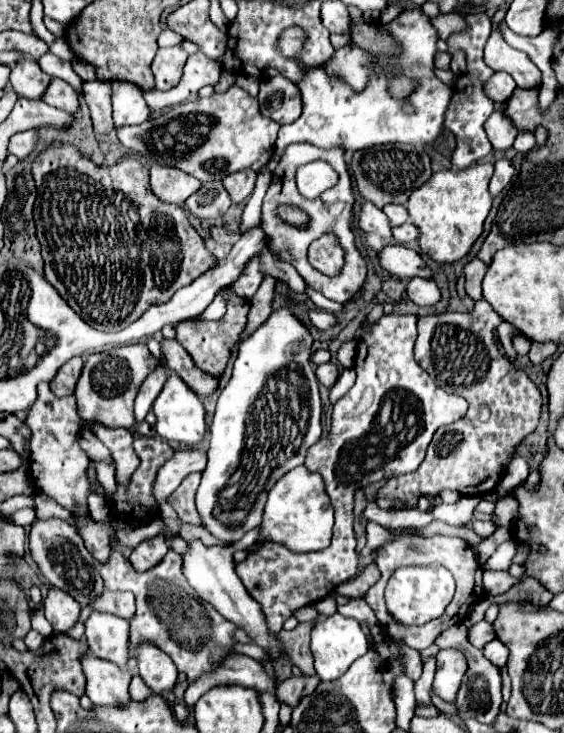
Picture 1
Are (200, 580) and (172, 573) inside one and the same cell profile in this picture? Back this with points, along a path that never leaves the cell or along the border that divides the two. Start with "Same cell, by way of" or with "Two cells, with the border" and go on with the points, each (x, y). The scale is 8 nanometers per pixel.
Two cells, with the border (182, 555), (185, 577), (189, 580), (191, 587), (195, 589), (197, 595), (213, 605), (225, 619), (232, 621), (238, 629)

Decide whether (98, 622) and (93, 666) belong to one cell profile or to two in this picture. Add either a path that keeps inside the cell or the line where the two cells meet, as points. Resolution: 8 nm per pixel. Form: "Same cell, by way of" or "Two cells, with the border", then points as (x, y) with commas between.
Two cells, with the border (88, 651), (93, 653), (94, 656), (100, 657), (102, 660), (107, 660), (111, 663), (117, 664), (118, 668), (127, 668)

